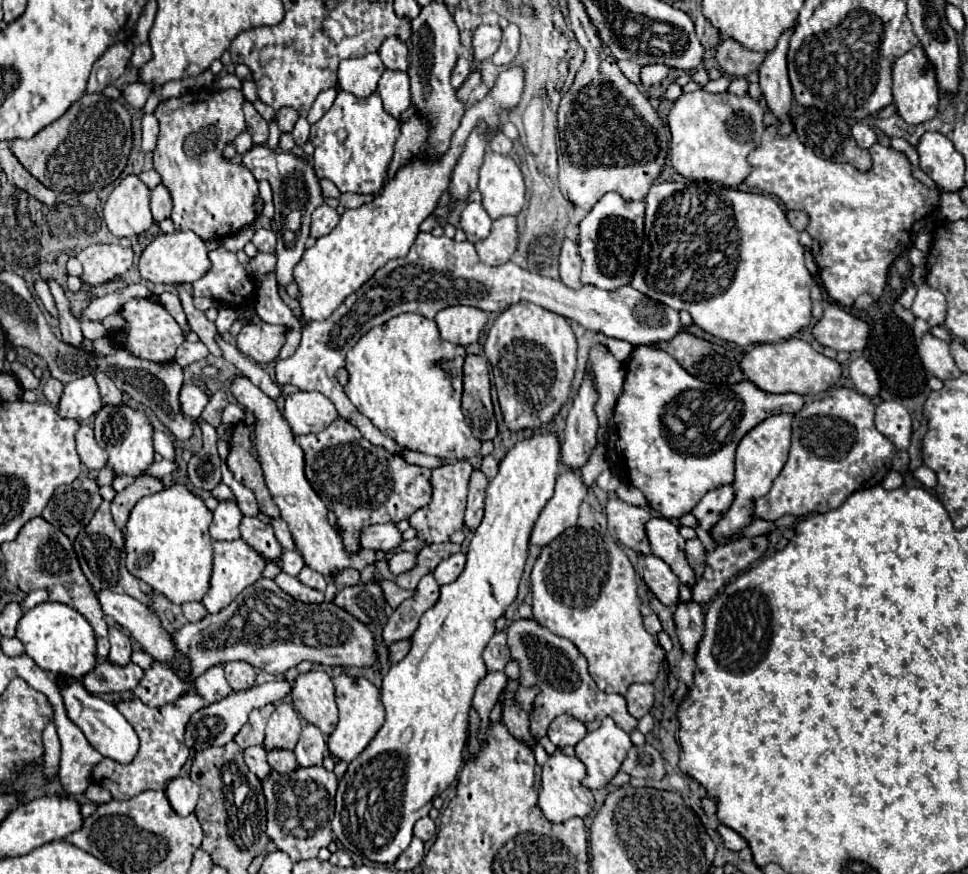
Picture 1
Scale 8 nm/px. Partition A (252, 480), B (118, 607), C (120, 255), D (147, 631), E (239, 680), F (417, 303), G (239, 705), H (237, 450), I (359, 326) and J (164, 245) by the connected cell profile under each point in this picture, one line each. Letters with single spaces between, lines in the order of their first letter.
A H
B D
C
E
F I
G
J

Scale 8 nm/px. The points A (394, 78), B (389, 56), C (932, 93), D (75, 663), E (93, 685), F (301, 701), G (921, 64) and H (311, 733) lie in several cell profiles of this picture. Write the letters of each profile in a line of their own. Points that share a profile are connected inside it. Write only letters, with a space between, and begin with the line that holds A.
A
B
C G
D
E
F
H

